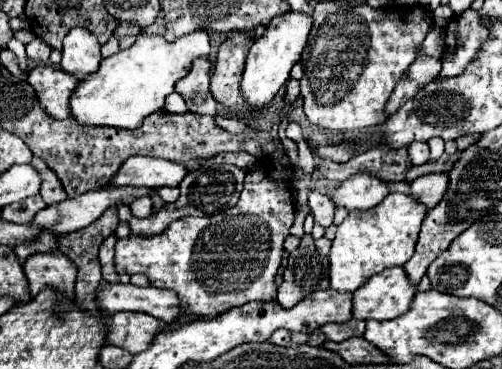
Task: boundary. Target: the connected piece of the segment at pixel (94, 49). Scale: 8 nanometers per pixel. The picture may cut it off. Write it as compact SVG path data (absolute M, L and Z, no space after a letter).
M72 28L64 38L62 48L62 70L74 74L78 80L84 80L100 66L100 42L90 30Z

